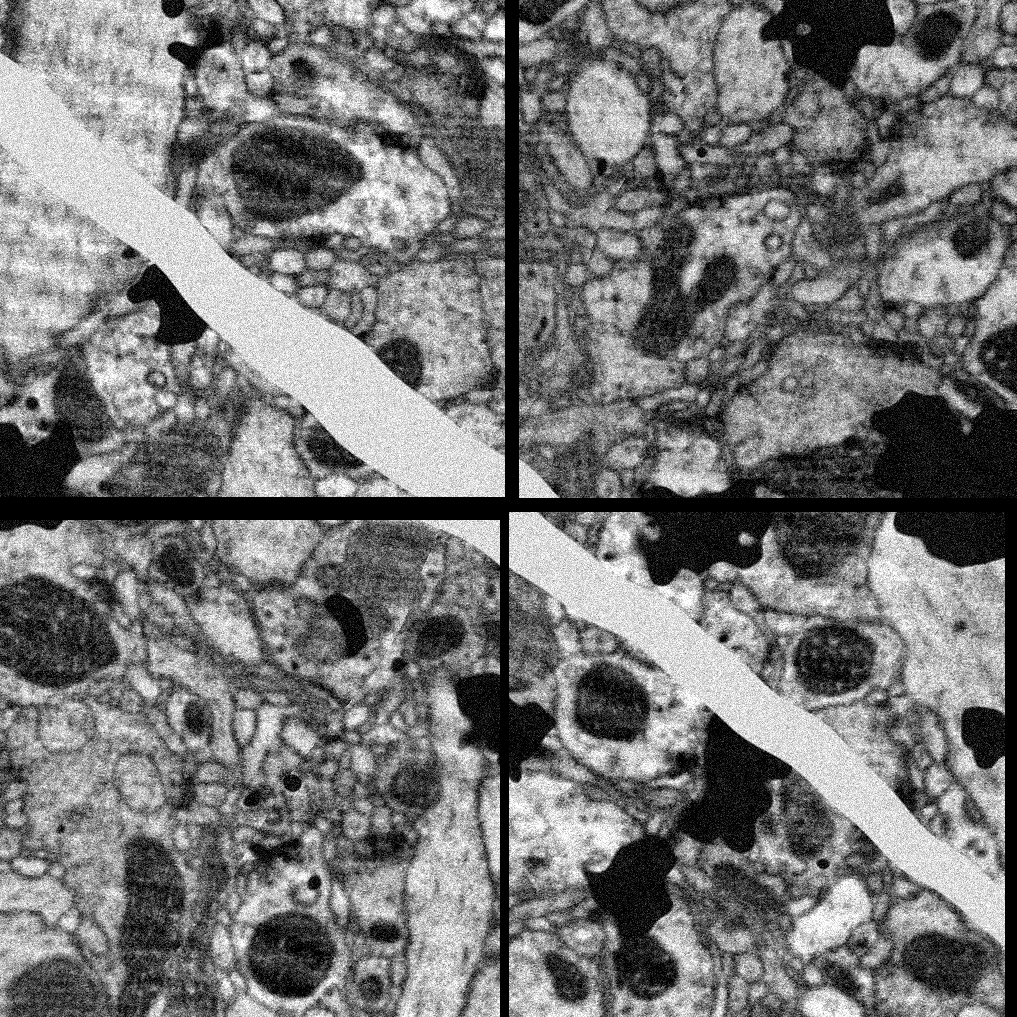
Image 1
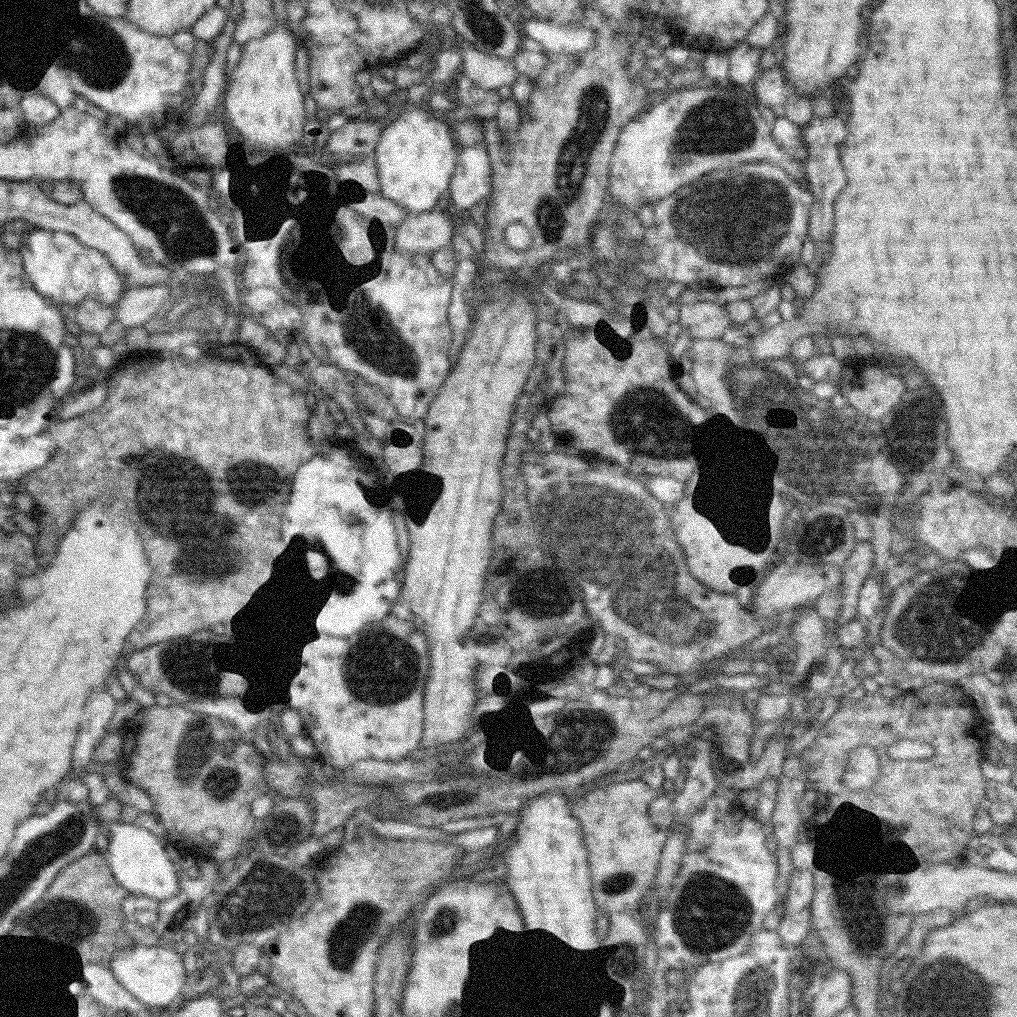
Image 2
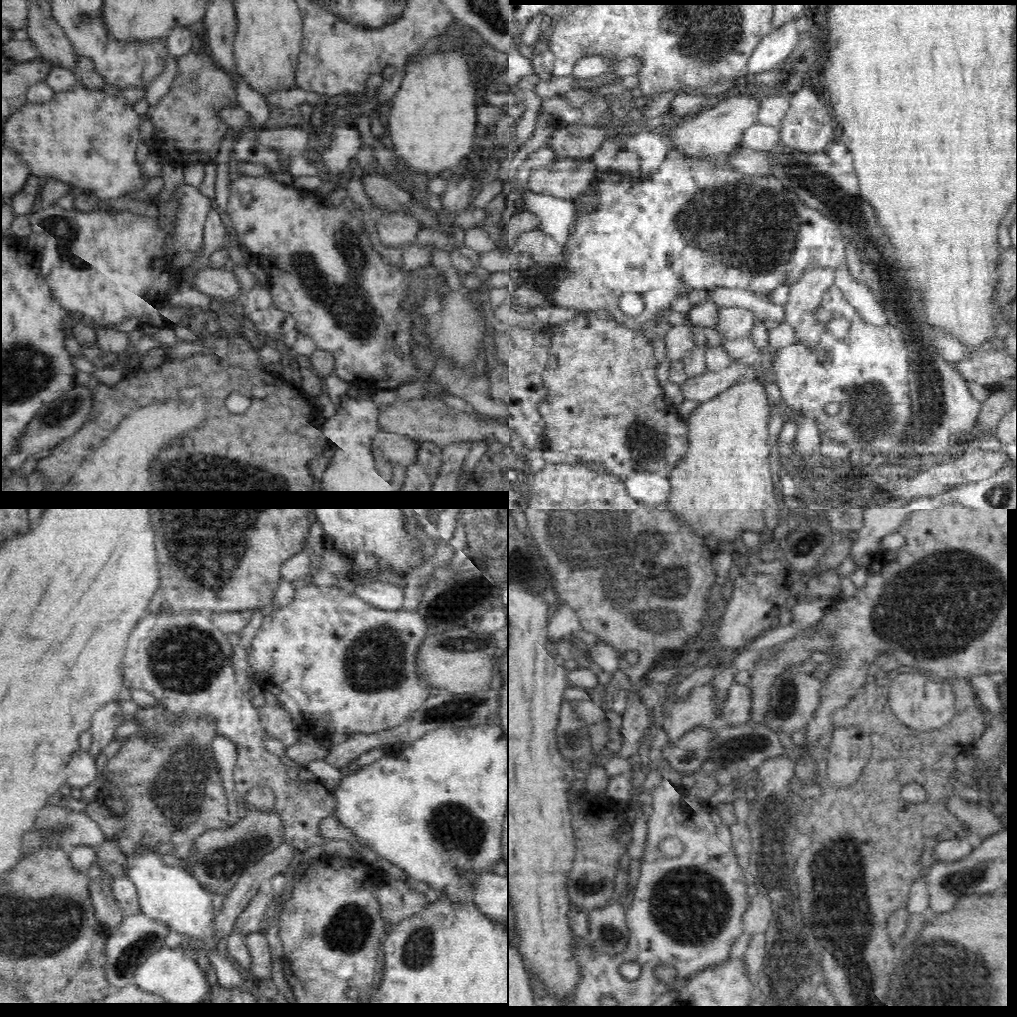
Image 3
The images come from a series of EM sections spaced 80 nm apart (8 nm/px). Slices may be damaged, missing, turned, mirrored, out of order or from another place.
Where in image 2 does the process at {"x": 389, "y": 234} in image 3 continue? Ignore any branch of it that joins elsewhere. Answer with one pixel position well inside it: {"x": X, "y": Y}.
{"x": 423, "y": 234}

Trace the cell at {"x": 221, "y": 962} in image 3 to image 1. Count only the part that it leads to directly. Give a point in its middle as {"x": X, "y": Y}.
{"x": 846, "y": 905}

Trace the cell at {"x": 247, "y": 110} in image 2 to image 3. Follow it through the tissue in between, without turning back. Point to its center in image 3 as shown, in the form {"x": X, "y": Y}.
{"x": 270, "y": 36}

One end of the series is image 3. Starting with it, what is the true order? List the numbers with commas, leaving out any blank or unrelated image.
3, 1, 2

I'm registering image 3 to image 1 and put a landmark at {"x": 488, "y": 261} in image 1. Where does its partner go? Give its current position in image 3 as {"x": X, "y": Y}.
{"x": 542, "y": 312}

